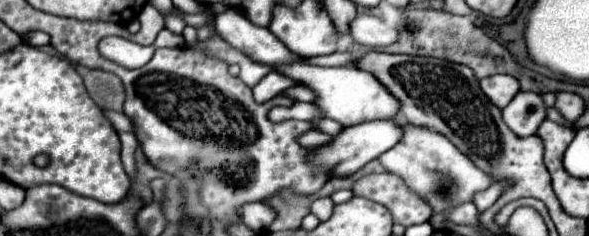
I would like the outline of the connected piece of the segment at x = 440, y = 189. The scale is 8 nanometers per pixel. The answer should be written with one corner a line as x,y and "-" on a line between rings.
405,124
403,128
405,128
405,134
401,142
391,150
387,150
385,154
381,154
379,160
387,168
387,172
401,176
405,184
411,186
411,190
415,190
415,194
429,200
429,204
433,206
433,212
451,210
461,202
469,202
473,200
475,192
487,190
495,182
495,178
491,178
489,174
483,174
483,170
479,170
463,152
459,152
441,134
427,128
413,126
413,124

